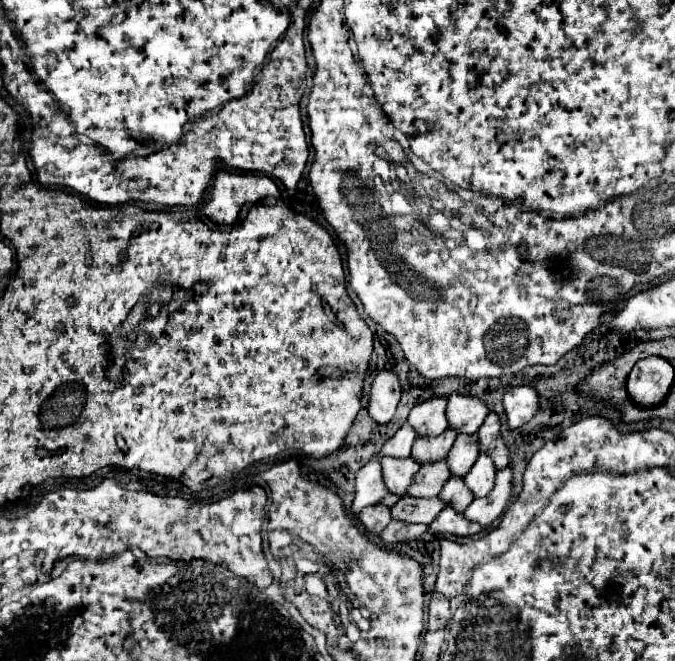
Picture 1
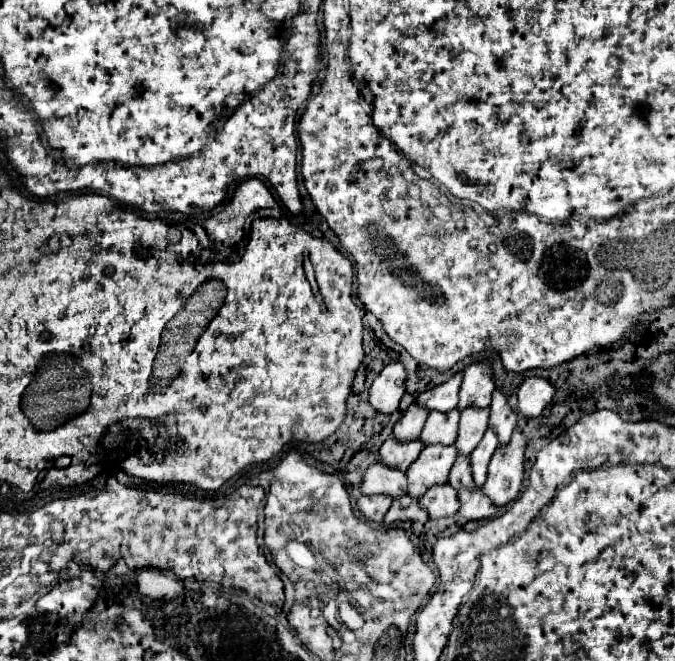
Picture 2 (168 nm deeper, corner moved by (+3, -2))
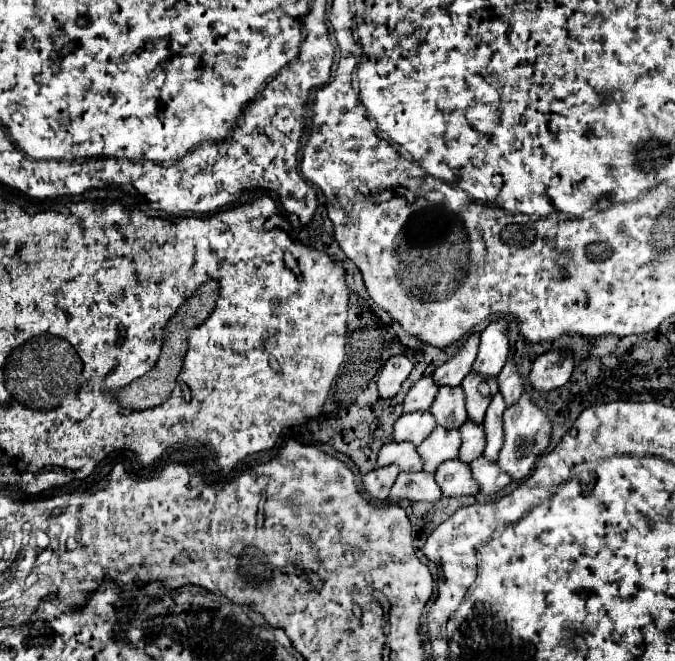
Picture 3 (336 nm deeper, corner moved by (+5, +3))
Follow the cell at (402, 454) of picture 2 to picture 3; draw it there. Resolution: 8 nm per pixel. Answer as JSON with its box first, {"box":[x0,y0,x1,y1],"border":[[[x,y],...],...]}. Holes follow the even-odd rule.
{"box":[393,411,435,445],"border":[[[429,411],[403,413],[395,423],[393,441],[409,441],[413,445],[419,445],[423,439],[427,439],[435,425],[435,417]]]}

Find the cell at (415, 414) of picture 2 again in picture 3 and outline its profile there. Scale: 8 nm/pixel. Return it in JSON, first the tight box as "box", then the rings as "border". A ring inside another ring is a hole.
{"box":[403,375,439,411],"border":[[[425,375],[419,379],[407,393],[403,401],[403,411],[427,411],[439,391],[439,385],[435,383],[433,375]]]}

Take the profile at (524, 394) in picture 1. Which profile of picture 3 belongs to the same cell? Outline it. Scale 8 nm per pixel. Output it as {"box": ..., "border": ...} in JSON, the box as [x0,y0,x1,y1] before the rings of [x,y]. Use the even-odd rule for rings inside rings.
{"box":[529,349,575,391],"border":[[[553,349],[537,357],[537,361],[533,363],[529,381],[537,391],[551,391],[551,389],[563,387],[569,381],[573,367],[575,367],[575,361],[569,351]]]}

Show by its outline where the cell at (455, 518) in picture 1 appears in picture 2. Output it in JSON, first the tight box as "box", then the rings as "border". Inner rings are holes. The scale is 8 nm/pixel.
{"box":[457,488,497,522],"border":[[[481,488],[461,490],[457,498],[461,500],[461,508],[457,512],[457,518],[481,522],[481,520],[489,520],[491,516],[497,514],[497,508],[489,502],[487,496],[481,494]]]}

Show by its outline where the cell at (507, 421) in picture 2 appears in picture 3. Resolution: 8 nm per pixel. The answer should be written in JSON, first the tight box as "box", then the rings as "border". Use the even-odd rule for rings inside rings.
{"box":[497,355,523,407],"border":[[[509,355],[505,367],[501,369],[501,373],[497,377],[497,381],[499,381],[499,391],[503,393],[507,407],[511,407],[523,393],[523,379],[519,375],[519,369],[517,369],[513,355]]]}

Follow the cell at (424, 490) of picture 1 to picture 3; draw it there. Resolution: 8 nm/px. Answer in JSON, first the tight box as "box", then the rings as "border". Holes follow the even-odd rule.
{"box":[417,427,461,473],"border":[[[435,427],[431,431],[431,435],[417,447],[423,461],[425,461],[425,471],[435,473],[435,469],[447,461],[447,459],[455,459],[457,451],[461,447],[461,439],[459,439],[459,429],[445,429],[445,427]]]}

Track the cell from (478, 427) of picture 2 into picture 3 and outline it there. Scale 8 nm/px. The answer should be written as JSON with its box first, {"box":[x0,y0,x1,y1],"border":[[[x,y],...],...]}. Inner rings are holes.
{"box":[461,371,497,423],"border":[[[473,371],[463,379],[461,383],[467,399],[467,413],[475,423],[483,421],[483,415],[497,393],[497,383],[495,379],[483,379],[481,375],[475,375]]]}

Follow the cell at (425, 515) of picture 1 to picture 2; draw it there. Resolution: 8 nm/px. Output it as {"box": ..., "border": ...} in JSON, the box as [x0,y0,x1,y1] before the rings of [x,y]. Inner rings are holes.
{"box":[419,484,459,520],"border":[[[449,484],[433,486],[419,500],[419,504],[421,504],[421,508],[425,508],[425,512],[429,512],[429,520],[449,518],[449,516],[453,516],[459,510],[457,490],[453,490]]]}

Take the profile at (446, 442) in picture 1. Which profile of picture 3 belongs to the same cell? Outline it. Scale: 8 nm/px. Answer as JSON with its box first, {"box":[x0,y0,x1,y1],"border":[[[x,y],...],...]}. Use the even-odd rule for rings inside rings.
{"box":[429,387,467,429],"border":[[[441,387],[429,411],[433,413],[439,425],[447,429],[461,427],[463,421],[467,419],[463,389],[461,387]]]}

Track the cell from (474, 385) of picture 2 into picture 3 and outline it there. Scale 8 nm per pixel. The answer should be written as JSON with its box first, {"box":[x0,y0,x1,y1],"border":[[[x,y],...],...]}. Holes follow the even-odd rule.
{"box":[473,319,509,377],"border":[[[497,319],[491,321],[485,331],[481,333],[481,345],[479,345],[479,355],[473,363],[473,371],[481,373],[483,377],[493,377],[499,375],[503,369],[507,355],[509,355],[509,337],[507,337],[509,321],[507,319]]]}

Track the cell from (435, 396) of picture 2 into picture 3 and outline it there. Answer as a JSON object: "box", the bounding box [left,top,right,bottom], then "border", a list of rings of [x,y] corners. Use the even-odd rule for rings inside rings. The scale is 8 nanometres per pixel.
{"box":[433,333,479,387],"border":[[[473,333],[449,361],[437,367],[437,371],[433,373],[435,381],[439,385],[457,387],[463,381],[463,377],[471,371],[473,361],[477,357],[477,349],[479,349],[479,333]]]}

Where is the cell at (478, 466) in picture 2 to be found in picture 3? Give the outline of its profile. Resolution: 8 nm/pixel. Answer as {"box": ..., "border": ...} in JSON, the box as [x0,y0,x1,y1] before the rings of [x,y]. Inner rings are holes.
{"box":[483,393,505,459],"border":[[[495,393],[493,401],[487,409],[485,415],[485,435],[487,435],[487,445],[483,455],[489,459],[499,457],[499,447],[503,447],[503,411],[505,411],[505,401],[503,395]]]}

